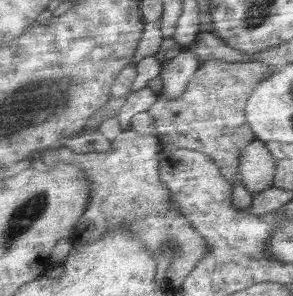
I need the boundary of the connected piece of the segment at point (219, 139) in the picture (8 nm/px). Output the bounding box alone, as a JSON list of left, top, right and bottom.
[147,59,276,210]

